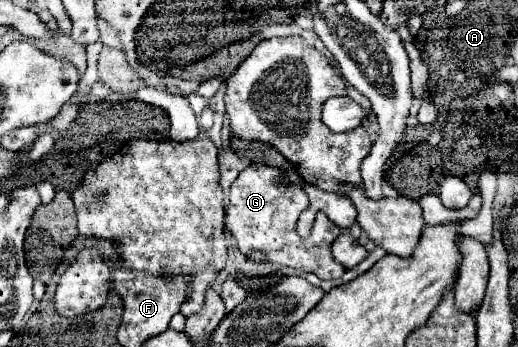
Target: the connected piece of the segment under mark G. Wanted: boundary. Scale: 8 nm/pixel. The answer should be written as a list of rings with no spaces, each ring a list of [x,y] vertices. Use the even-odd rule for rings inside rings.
[[[251,164],[233,182],[229,208],[225,210],[225,228],[237,238],[239,250],[251,256],[253,260],[279,262],[283,266],[311,272],[321,280],[343,276],[345,268],[333,260],[329,250],[331,242],[339,236],[339,228],[323,212],[317,212],[311,236],[299,238],[295,232],[295,222],[299,214],[309,206],[307,194],[303,192],[303,188],[295,188],[295,186],[289,188],[287,194],[281,194],[275,188],[277,178],[279,178],[277,168]]]

